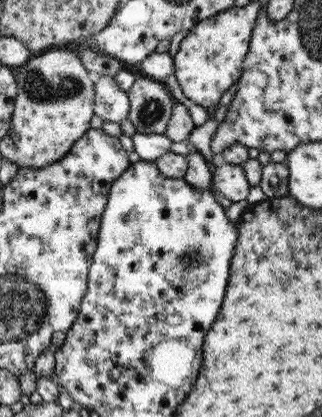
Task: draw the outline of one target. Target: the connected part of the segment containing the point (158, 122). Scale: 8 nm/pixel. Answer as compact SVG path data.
M147 77L137 79L127 91L128 118L141 134L164 134L176 100L162 82Z

